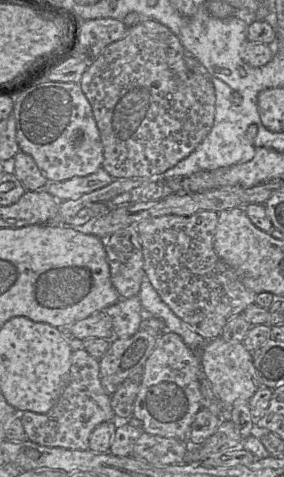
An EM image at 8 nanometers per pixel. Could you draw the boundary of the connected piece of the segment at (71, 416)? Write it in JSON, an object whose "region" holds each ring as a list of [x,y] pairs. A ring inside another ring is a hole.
{"region":[[[83,348],[73,351],[68,381],[54,407],[45,414],[34,412],[20,414],[27,439],[46,447],[88,450],[94,428],[115,418],[110,396],[100,378],[99,360]]]}

